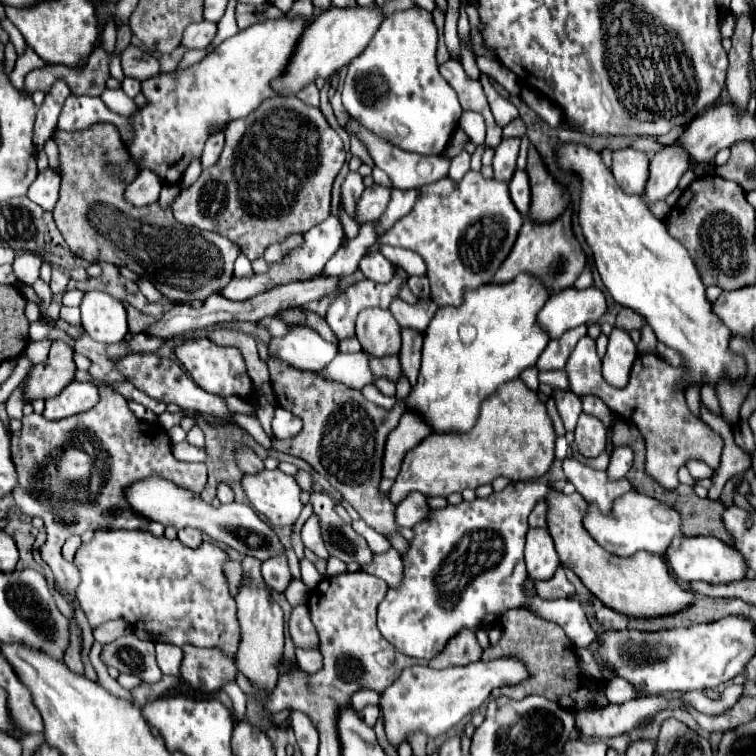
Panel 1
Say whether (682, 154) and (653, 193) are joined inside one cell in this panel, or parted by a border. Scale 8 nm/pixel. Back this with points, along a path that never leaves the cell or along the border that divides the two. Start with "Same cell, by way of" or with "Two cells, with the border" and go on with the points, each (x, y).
Same cell, by way of (666, 175)

